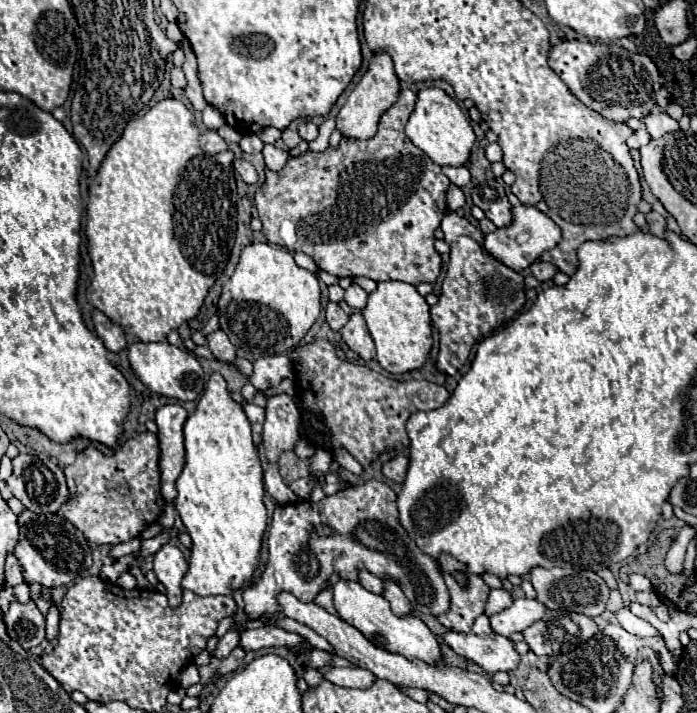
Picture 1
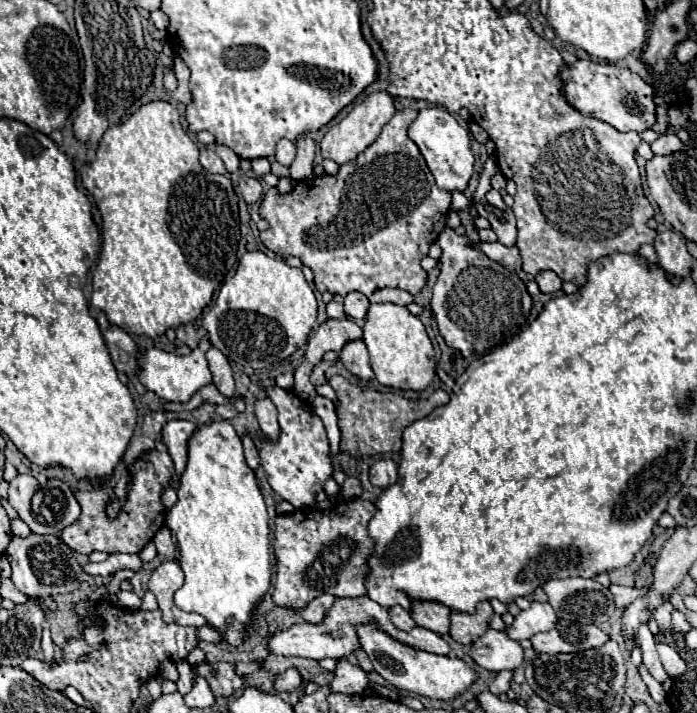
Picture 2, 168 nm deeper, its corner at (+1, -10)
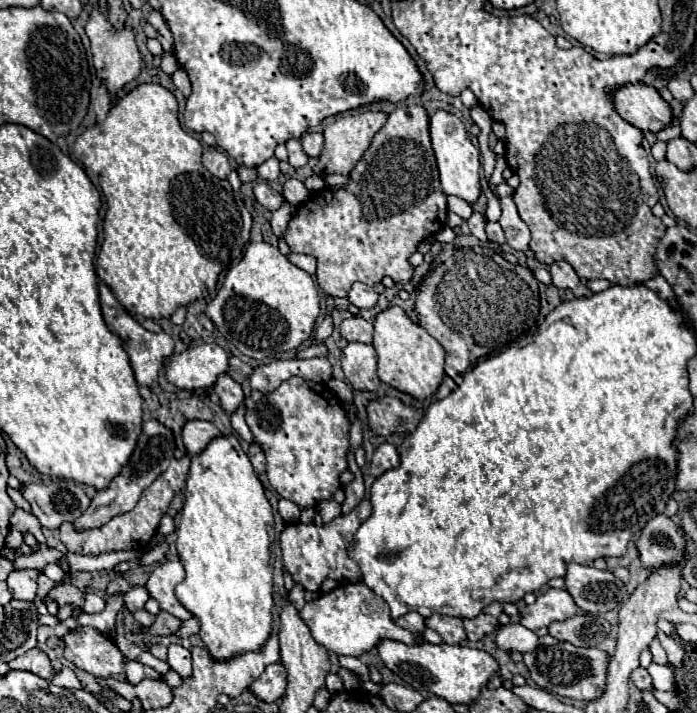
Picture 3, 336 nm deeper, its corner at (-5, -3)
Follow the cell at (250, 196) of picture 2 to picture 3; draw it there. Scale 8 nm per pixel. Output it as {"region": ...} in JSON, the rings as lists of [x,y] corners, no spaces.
{"region":[[[257,183],[257,185],[253,187],[253,193],[255,193],[255,199],[257,199],[263,207],[267,207],[267,209],[271,209],[271,211],[279,209],[281,203],[285,201],[281,193],[277,193],[277,191],[273,191],[273,189],[269,187],[269,183]]]}

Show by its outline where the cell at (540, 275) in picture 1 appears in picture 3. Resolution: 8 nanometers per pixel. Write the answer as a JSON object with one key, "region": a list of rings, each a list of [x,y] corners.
{"region":[[[555,261],[553,265],[549,265],[549,273],[551,273],[555,287],[573,289],[573,287],[579,285],[579,277],[567,261]]]}

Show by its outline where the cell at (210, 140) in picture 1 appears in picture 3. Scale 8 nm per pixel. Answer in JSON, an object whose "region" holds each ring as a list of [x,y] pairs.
{"region":[[[205,149],[203,151],[203,165],[215,175],[215,177],[221,177],[221,179],[227,179],[229,171],[231,171],[231,161],[229,157],[221,151],[221,149]]]}

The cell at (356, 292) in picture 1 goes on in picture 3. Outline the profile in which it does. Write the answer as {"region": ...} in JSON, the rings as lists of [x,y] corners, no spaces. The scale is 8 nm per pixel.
{"region":[[[355,283],[349,291],[349,303],[357,309],[371,309],[377,303],[377,291],[365,283]]]}

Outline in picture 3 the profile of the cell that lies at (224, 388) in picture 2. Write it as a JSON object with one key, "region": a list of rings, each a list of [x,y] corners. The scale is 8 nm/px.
{"region":[[[227,373],[219,375],[219,379],[217,379],[217,383],[215,383],[215,393],[221,397],[221,407],[223,407],[229,415],[241,405],[243,397],[245,397],[241,385],[239,385],[235,379],[231,379]]]}

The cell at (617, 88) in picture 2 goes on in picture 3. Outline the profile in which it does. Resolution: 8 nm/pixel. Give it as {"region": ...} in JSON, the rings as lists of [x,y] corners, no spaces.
{"region":[[[627,83],[613,87],[609,95],[617,113],[641,131],[657,133],[665,129],[673,119],[669,103],[663,101],[653,85]]]}

